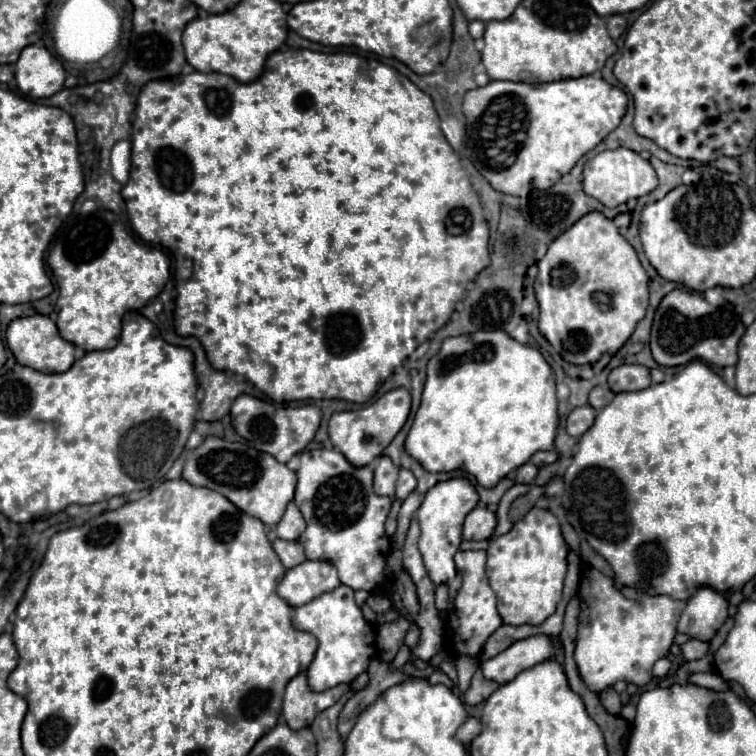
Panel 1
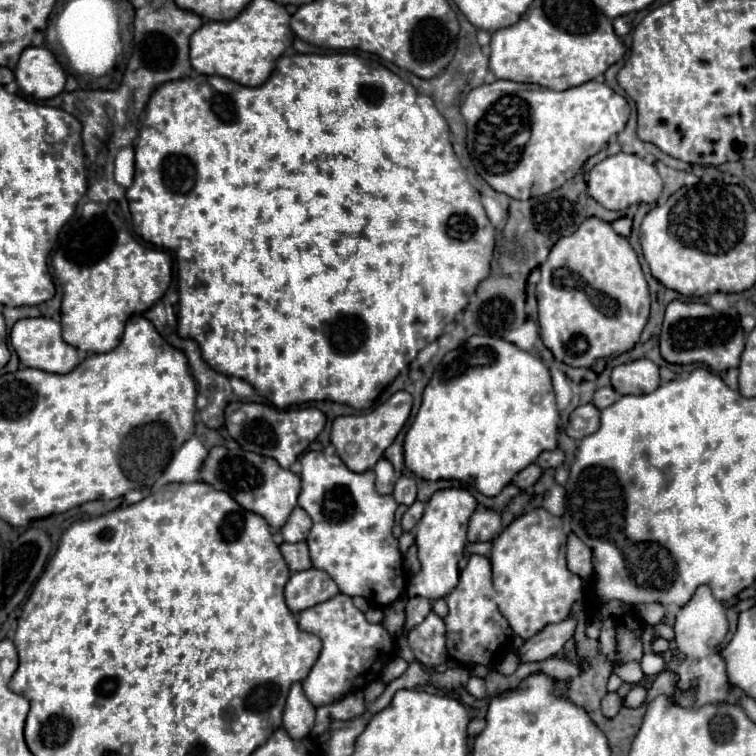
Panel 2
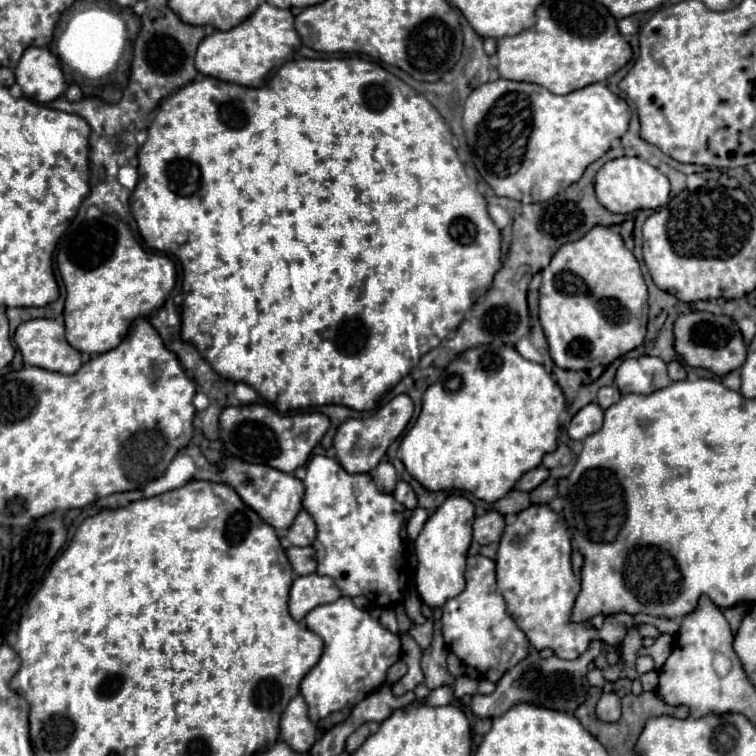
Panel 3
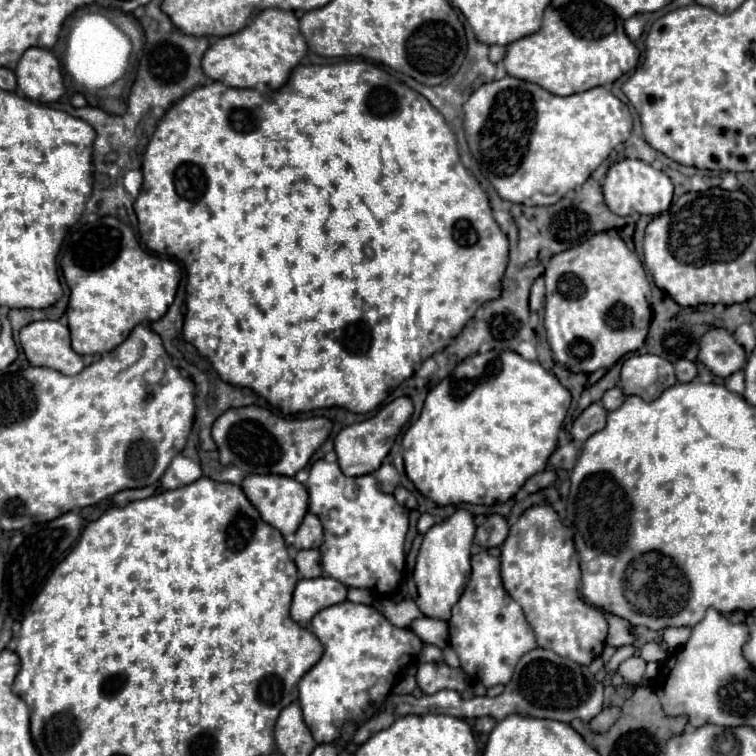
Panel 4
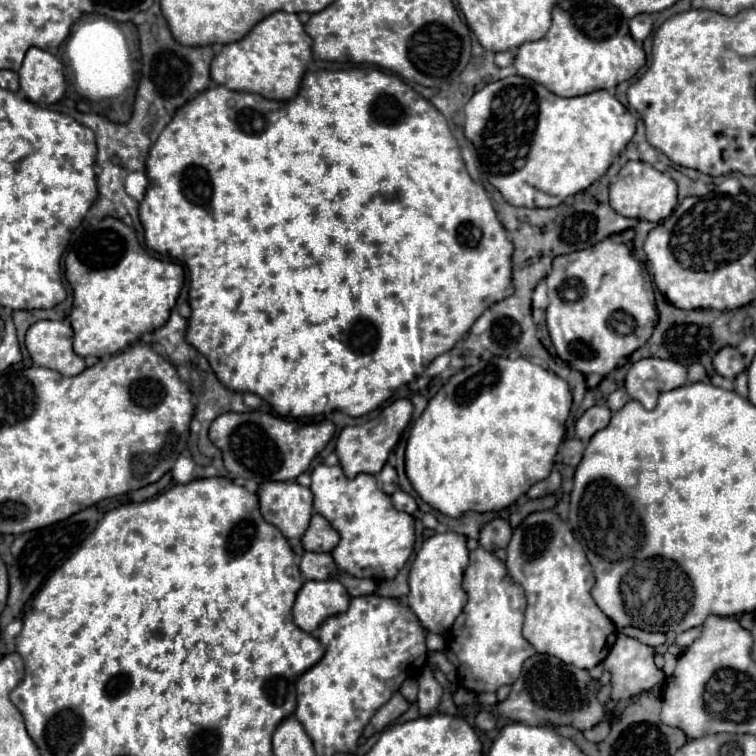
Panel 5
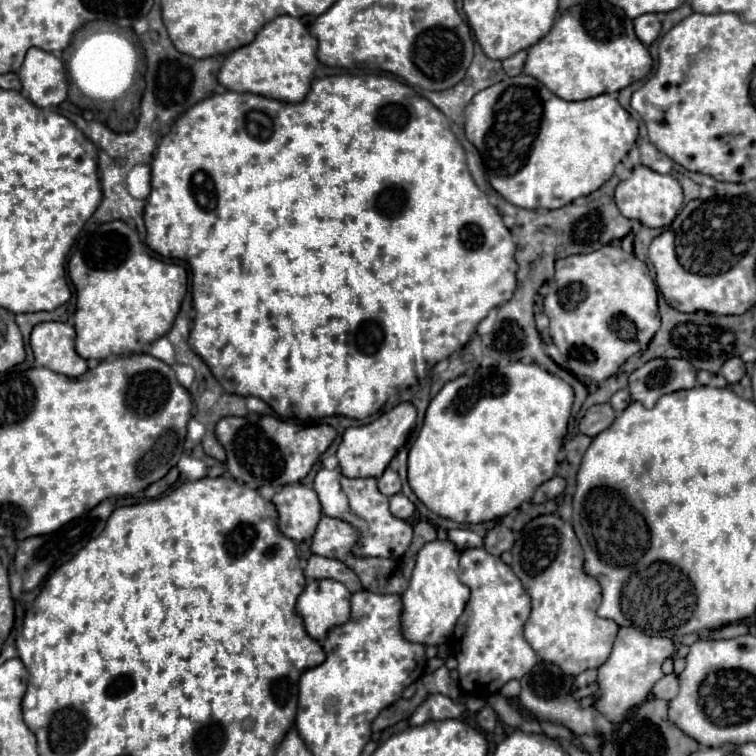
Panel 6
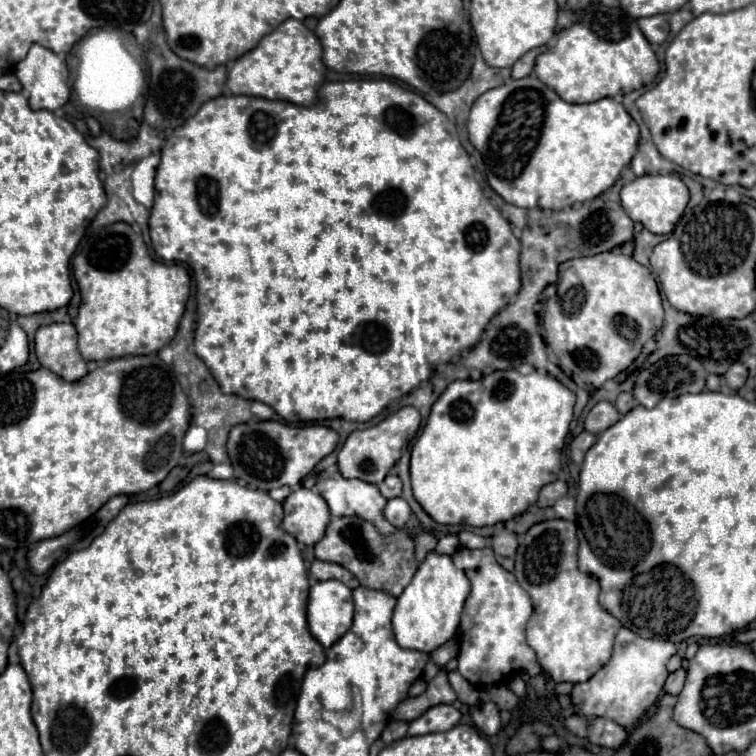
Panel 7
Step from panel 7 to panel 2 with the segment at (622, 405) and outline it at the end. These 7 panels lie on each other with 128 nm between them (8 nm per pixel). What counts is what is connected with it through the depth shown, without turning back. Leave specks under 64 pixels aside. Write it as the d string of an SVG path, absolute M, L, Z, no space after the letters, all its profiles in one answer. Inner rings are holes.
M606 386L606 388L596 390L592 404L594 404L598 410L604 410L604 408L612 406L616 400L618 400L618 392L616 392L612 386Z

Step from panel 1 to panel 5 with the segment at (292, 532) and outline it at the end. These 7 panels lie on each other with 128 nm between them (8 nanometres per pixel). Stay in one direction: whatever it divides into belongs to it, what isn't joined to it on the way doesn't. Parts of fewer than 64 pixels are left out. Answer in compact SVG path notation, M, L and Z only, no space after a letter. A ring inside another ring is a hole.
M314 514L310 520L310 528L302 536L304 550L332 552L338 546L338 542L340 542L340 534L330 526L330 522L324 516Z

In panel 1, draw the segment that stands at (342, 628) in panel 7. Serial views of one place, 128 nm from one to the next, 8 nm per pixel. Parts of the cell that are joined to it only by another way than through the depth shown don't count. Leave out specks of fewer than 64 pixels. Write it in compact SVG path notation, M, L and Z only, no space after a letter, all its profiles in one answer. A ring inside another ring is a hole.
M306 560L296 568L290 568L278 584L278 596L284 598L292 608L312 602L314 598L332 592L340 586L336 568L328 562Z

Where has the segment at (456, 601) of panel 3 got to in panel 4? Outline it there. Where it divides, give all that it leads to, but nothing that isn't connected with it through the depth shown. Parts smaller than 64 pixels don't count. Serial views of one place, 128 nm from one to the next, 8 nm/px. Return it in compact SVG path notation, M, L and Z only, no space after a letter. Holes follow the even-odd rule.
M486 550L472 556L470 582L458 604L452 608L448 626L450 646L456 650L462 670L468 678L484 684L486 688L508 684L518 660L536 648L536 638L522 614L520 604L514 602L502 586L500 560L490 556Z

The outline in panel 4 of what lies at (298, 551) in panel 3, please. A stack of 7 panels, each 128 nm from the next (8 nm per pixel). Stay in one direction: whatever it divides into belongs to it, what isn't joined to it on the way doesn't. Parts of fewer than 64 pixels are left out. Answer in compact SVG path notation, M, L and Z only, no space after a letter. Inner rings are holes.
M300 550L296 554L296 566L302 578L318 578L322 570L322 558L318 550Z

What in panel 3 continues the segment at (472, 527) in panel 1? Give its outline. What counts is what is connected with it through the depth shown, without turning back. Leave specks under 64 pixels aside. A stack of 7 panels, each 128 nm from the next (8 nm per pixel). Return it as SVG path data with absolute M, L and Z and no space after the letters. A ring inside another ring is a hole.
M496 510L492 512L486 512L484 516L478 516L474 520L474 540L478 544L492 544L492 542L498 542L502 538L502 532L504 532L504 518L502 514L498 514Z

